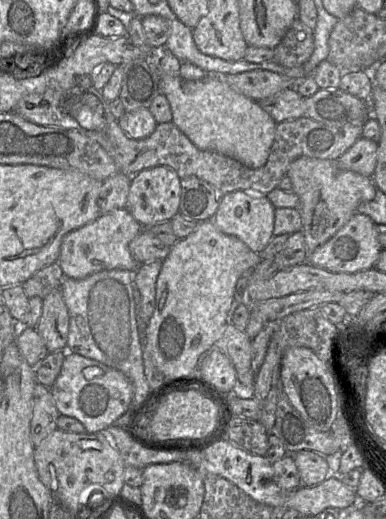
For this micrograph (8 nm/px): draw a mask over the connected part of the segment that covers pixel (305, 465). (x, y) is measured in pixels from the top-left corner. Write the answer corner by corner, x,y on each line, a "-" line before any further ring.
300,450
289,454
293,456
299,471
301,486
318,485
332,473
332,463
315,451

